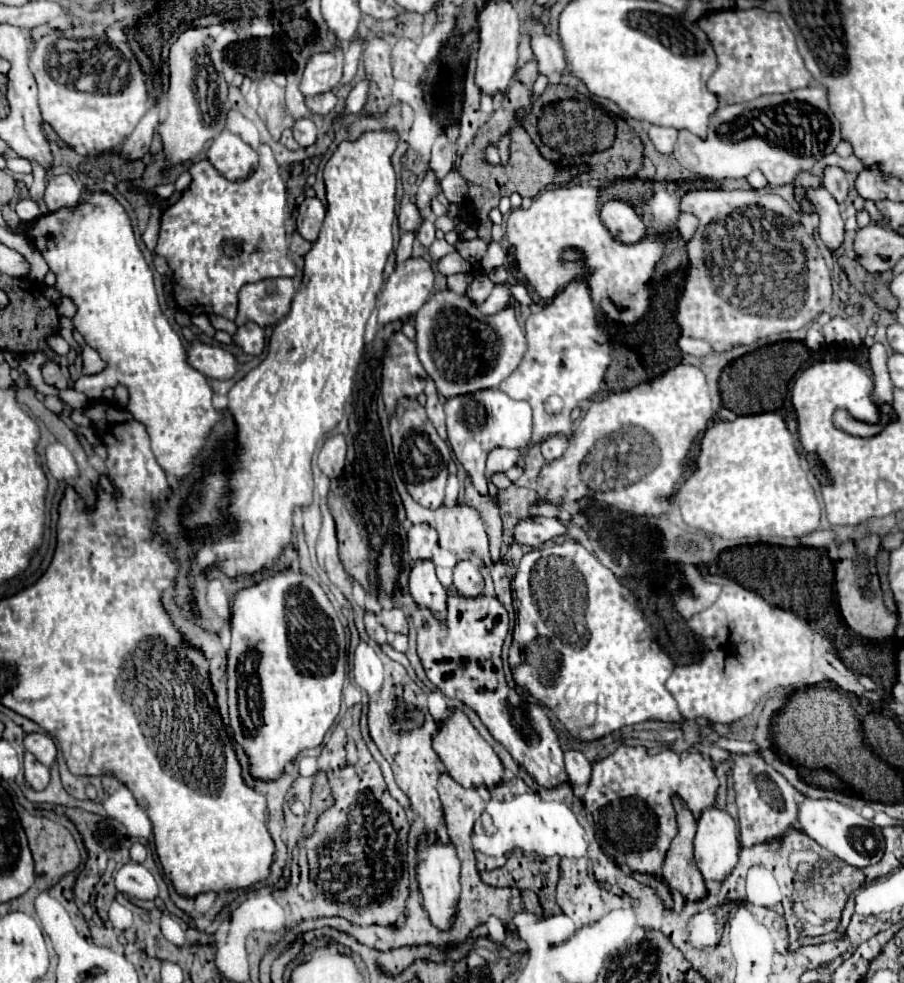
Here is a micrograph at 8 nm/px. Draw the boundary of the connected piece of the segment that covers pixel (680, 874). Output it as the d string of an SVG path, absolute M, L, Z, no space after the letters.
M675 799L673 805L677 811L679 833L667 851L661 877L673 893L681 893L687 901L699 901L707 895L707 889L693 857L693 837L697 825L691 811L679 799Z

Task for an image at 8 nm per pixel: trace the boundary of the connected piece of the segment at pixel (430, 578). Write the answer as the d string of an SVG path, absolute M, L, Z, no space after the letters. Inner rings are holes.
M417 561L409 573L409 593L413 601L423 607L431 609L441 621L447 615L447 591L439 583L435 575L435 565L431 561Z

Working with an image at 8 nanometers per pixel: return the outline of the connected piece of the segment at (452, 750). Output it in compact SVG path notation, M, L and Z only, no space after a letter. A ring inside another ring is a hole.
M451 711L449 719L443 721L441 729L437 731L433 739L433 749L437 751L439 759L443 761L447 773L463 787L467 789L477 789L477 787L487 787L495 789L503 781L503 763L495 755L493 747L477 733L477 729L471 725L467 715L463 711Z

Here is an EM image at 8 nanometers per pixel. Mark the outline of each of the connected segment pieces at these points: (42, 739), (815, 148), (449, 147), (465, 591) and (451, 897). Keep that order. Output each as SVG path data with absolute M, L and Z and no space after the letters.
M29 733L29 735L25 735L25 749L29 753L33 753L37 757L37 761L43 763L45 767L51 767L55 763L57 749L55 749L53 739L49 735L45 735L45 733Z
M815 85L785 95L761 95L747 103L721 105L721 111L713 115L707 139L701 141L689 131L679 131L673 155L679 165L705 179L739 179L759 169L769 185L777 187L795 183L801 171L813 169L821 157L835 151L839 141L839 123L831 121L825 89Z
M441 133L433 145L431 151L431 161L429 161L429 169L435 173L437 181L441 181L451 169L453 169L453 161L455 161L455 151L457 151L457 143L451 143L447 139L445 133Z
M459 561L453 571L451 587L461 597L479 597L485 587L479 567L469 561Z
M423 841L419 845L419 855L417 855L417 881L419 881L419 891L423 897L423 907L431 919L431 923L439 931L449 931L459 909L459 893L461 893L461 875L459 875L459 859L455 853L455 847L451 843L439 845L439 843L427 843Z

